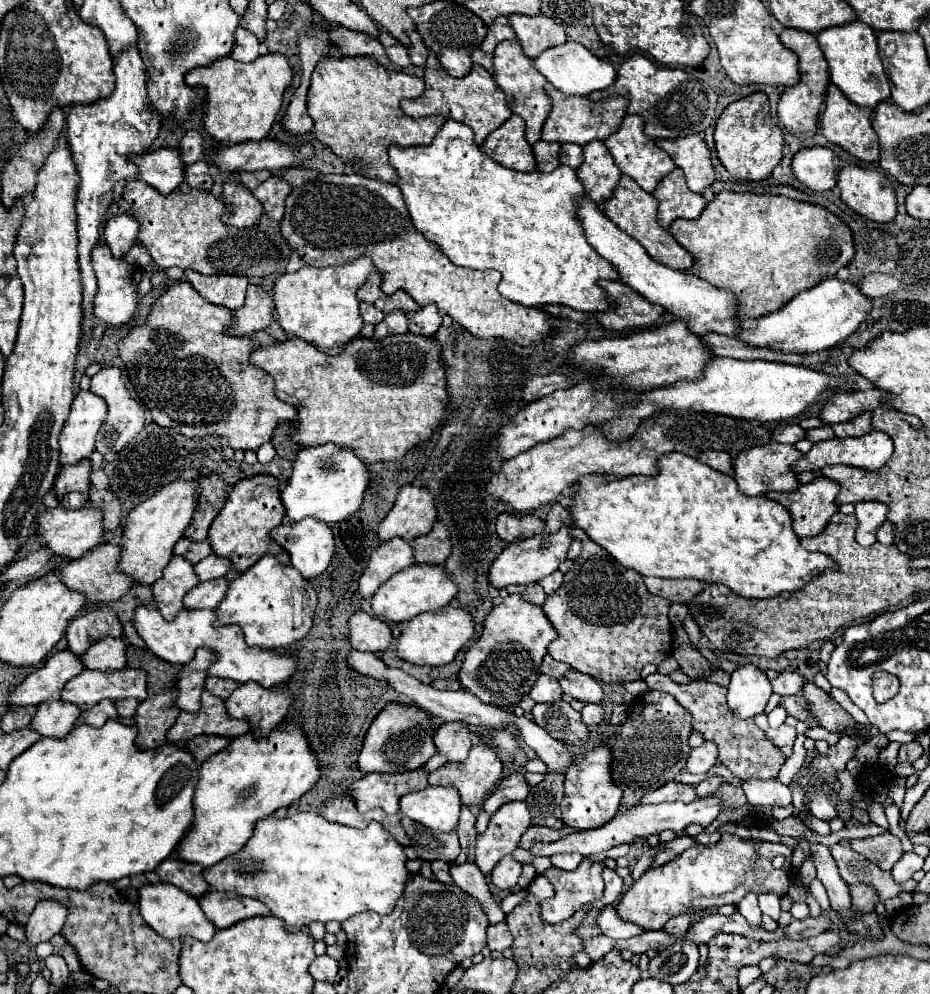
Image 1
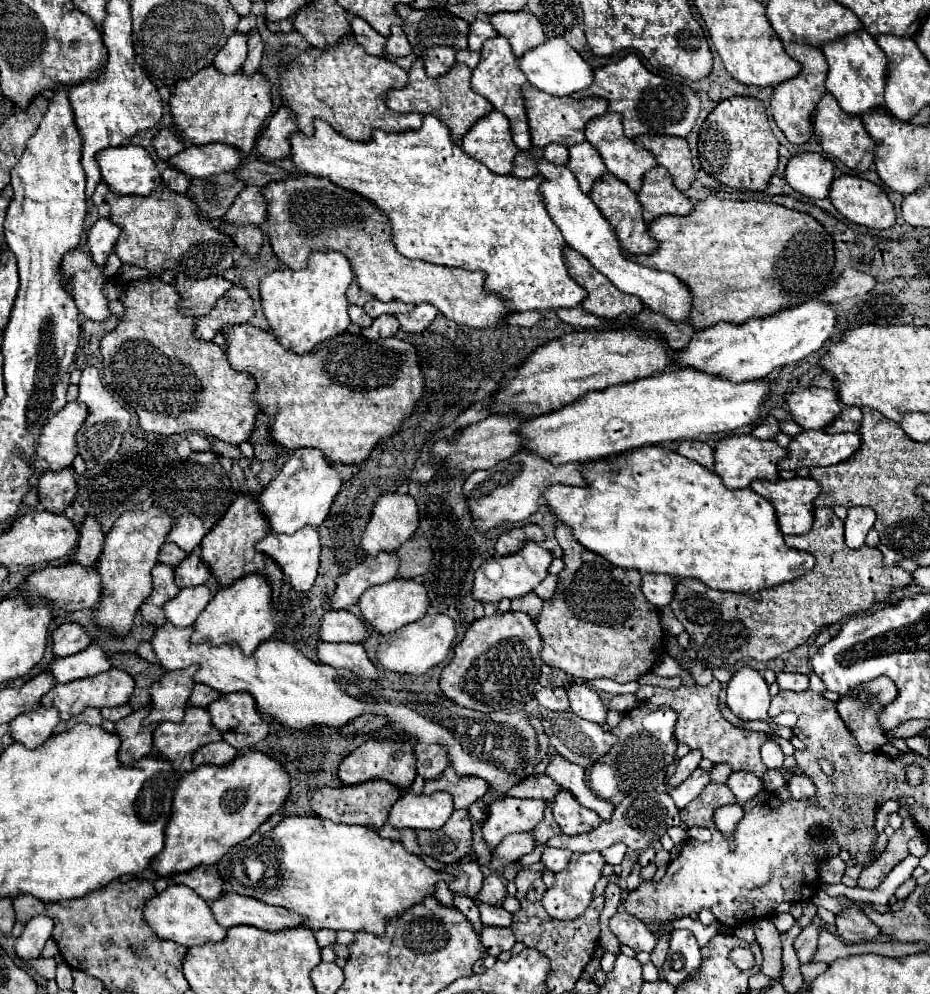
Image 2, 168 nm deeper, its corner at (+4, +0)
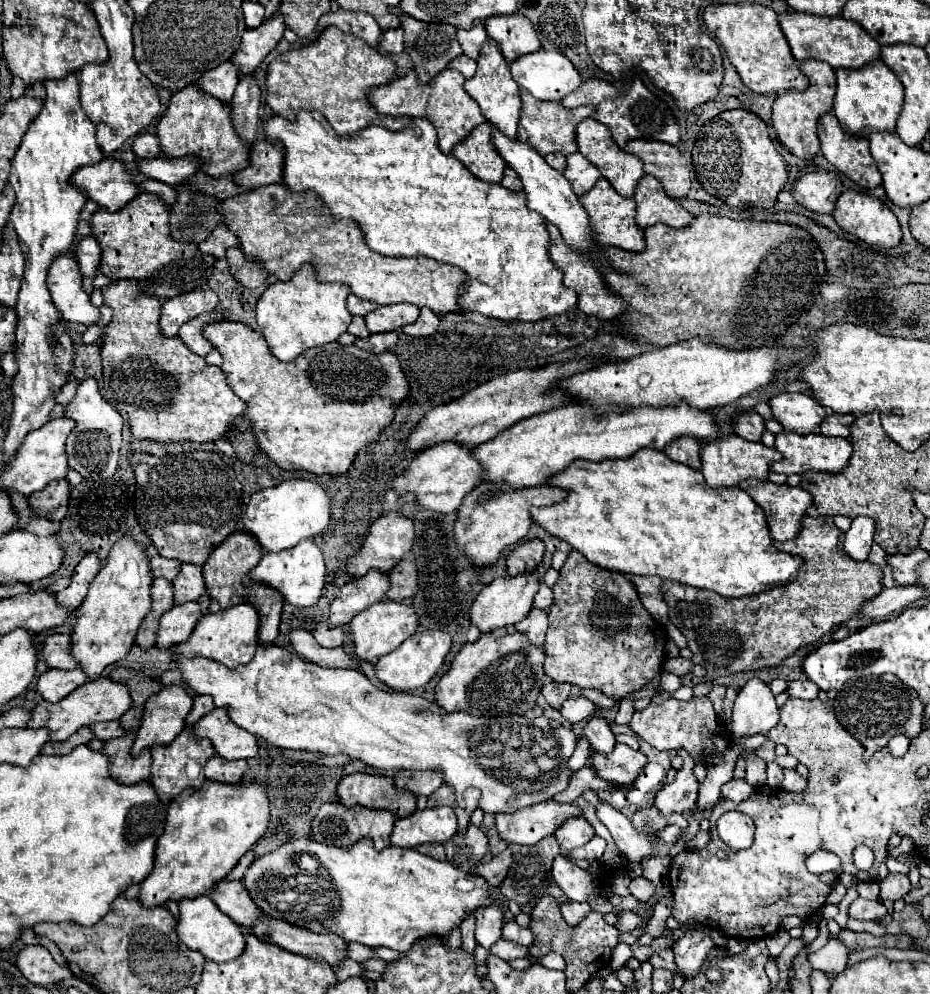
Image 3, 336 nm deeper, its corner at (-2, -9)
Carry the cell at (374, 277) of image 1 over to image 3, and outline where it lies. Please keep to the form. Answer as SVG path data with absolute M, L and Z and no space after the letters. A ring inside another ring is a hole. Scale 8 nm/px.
M350 294L348 296L348 310L352 314L358 314L358 316L366 316L368 312L372 312L376 308L374 302L368 302L368 300L360 300L356 294Z

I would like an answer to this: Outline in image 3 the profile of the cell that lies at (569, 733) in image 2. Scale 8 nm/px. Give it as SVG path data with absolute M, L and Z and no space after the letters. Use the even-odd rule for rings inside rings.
M616 744L614 750L608 754L590 750L590 766L594 768L594 772L608 782L616 782L624 786L636 780L636 776L642 772L646 762L648 760L640 750L632 750L626 744Z

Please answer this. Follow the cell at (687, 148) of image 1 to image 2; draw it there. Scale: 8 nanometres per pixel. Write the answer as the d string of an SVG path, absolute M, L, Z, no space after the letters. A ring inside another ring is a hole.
M640 135L634 141L654 155L656 163L662 165L670 173L672 183L680 191L686 191L692 185L694 167L692 167L690 149L688 149L686 139L660 137L660 135Z

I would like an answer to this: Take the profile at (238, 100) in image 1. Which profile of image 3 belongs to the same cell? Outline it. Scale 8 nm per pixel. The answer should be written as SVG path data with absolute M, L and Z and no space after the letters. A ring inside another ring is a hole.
M186 86L172 94L168 110L156 126L156 134L166 156L178 158L196 154L206 164L204 170L210 176L224 176L250 166L250 144L236 134L230 104L206 94L198 86Z

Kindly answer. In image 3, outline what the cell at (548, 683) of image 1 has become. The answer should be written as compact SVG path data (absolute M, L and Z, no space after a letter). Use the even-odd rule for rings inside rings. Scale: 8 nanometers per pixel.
M580 696L580 698L568 698L562 704L562 708L560 708L560 714L568 722L572 722L572 724L582 722L582 720L588 720L594 712L596 712L596 706L590 700L586 700L584 696Z

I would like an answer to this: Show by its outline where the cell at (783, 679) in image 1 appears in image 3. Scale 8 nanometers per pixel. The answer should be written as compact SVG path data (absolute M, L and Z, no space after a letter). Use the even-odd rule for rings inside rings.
M792 680L788 682L788 694L794 698L806 698L806 700L814 700L818 698L818 686L810 680Z

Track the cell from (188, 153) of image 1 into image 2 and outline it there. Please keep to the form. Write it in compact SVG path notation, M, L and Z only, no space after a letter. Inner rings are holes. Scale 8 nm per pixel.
M164 127L164 129L160 129L160 131L154 135L152 147L154 147L156 155L160 157L160 161L166 163L170 157L178 155L178 153L184 149L184 143L176 137L176 133L174 133L172 129Z

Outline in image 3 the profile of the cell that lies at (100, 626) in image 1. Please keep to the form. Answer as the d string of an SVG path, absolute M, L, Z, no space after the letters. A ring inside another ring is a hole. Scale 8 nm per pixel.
M50 634L44 640L42 656L50 668L62 668L62 670L74 670L78 662L72 654L72 640L68 634Z

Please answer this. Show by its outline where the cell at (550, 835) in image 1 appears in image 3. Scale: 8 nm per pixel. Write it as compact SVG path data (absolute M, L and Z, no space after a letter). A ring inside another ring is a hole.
M506 848L502 854L494 856L488 864L478 866L478 874L490 884L490 886L500 886L502 880L506 878L510 866L512 866L512 850Z

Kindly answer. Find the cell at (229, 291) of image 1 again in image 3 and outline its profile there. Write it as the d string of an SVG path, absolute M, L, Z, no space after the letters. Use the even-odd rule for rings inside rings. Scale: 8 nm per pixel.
M194 290L168 298L162 306L160 330L164 336L174 336L178 328L202 312L212 312L218 306L218 294L212 290Z

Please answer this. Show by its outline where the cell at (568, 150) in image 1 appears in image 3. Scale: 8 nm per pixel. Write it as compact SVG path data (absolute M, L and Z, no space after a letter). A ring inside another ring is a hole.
M554 152L554 154L544 156L544 160L546 160L554 170L558 170L558 172L564 172L564 170L566 170L566 156L564 156L564 154Z

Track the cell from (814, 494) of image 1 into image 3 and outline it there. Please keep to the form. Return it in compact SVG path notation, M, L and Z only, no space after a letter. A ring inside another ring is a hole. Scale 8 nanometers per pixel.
M744 480L740 484L744 492L748 492L756 504L760 504L766 512L770 534L774 540L786 542L794 540L802 530L802 518L806 510L814 504L810 492L804 488L774 484L770 480Z

